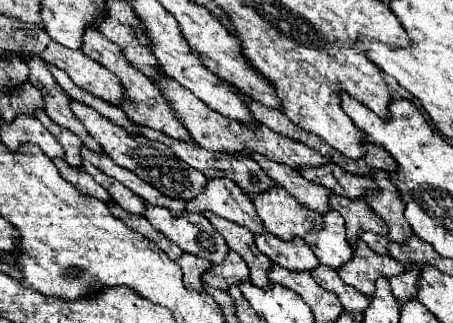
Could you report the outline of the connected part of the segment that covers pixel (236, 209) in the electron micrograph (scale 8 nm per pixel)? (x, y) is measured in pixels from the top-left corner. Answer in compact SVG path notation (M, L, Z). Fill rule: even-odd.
M227 178L209 180L207 188L195 200L187 202L187 212L191 214L203 214L207 210L247 228L253 236L267 232L251 200Z

